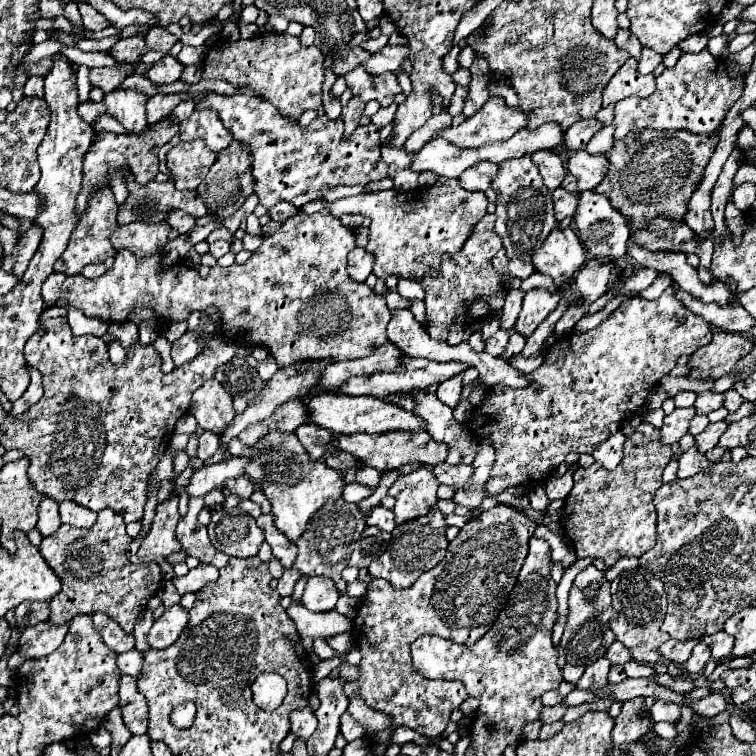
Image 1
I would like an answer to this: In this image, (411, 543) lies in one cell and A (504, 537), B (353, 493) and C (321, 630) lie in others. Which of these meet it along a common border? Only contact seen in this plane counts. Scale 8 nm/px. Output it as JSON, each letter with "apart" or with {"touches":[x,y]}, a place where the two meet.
{"A":{"touches":[419,574]},"B":"apart","C":"apart"}

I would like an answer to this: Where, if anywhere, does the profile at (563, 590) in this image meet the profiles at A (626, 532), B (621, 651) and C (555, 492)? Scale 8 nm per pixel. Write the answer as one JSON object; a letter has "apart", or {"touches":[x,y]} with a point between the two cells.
{"A":{"touches":[586,557]},"B":"apart","C":"apart"}

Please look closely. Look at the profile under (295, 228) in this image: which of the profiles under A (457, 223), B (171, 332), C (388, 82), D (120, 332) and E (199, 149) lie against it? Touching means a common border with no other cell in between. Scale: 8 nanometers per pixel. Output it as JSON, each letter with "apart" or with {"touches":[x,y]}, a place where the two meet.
{"A":{"touches":[330,213]},"B":{"touches":[175,321]},"C":"apart","D":{"touches":[123,322]},"E":"apart"}

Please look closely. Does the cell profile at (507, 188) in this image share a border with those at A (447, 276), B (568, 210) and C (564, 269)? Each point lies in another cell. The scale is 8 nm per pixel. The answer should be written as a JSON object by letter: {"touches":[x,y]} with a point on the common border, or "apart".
{"A":{"touches":[496,232]},"B":{"touches":[553,207]},"C":{"touches":[542,243]}}

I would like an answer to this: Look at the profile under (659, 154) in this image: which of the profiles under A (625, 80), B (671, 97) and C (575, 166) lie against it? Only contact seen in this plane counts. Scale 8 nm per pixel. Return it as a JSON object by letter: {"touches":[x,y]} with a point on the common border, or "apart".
{"A":"apart","B":{"touches":[665,131]},"C":{"touches":[606,172]}}

